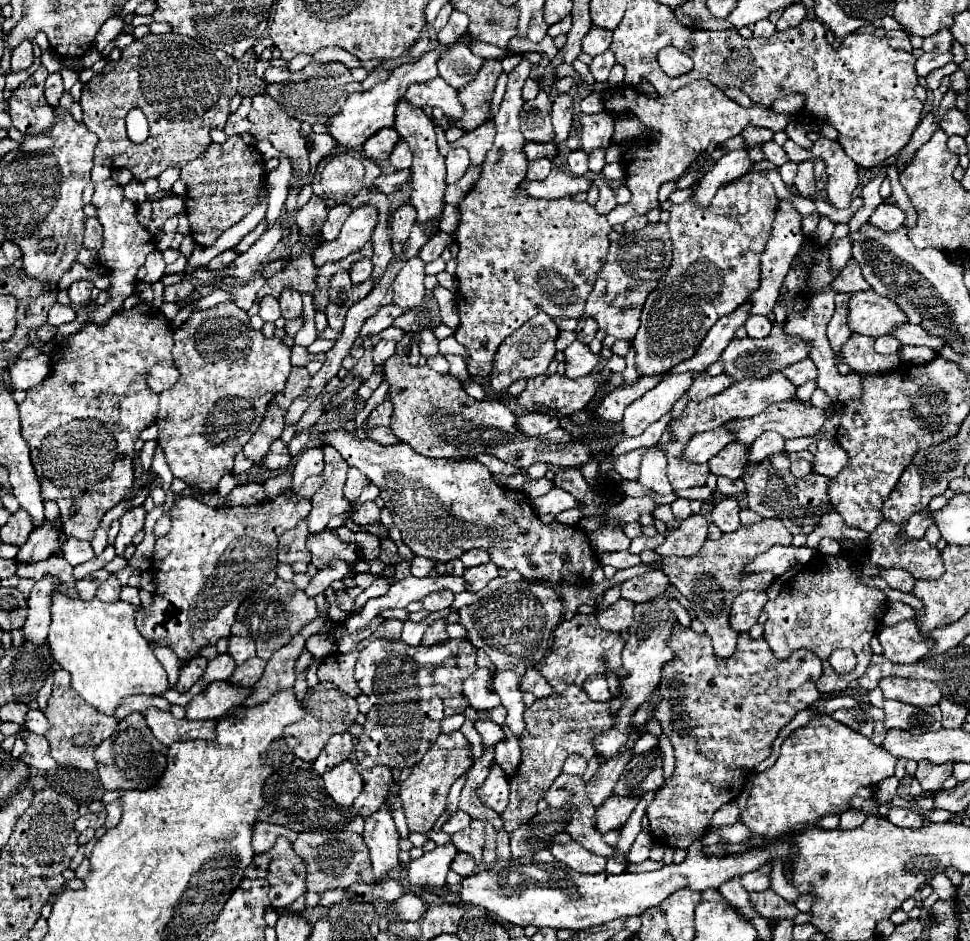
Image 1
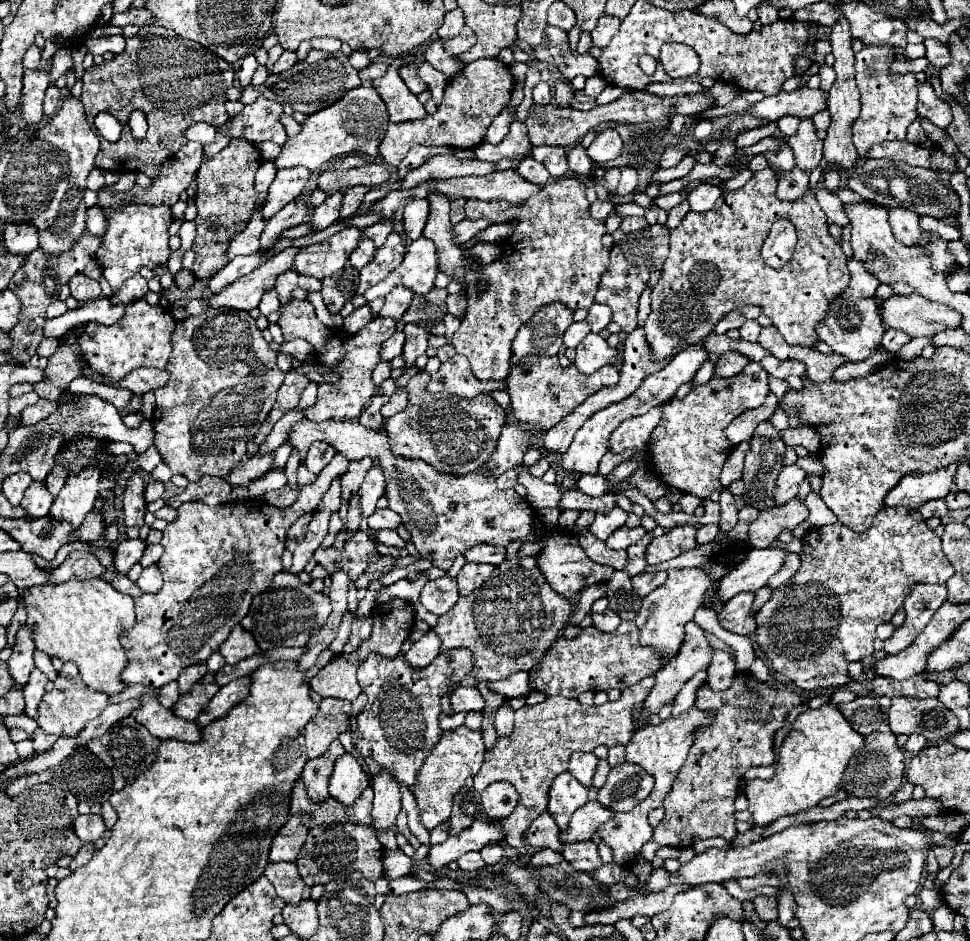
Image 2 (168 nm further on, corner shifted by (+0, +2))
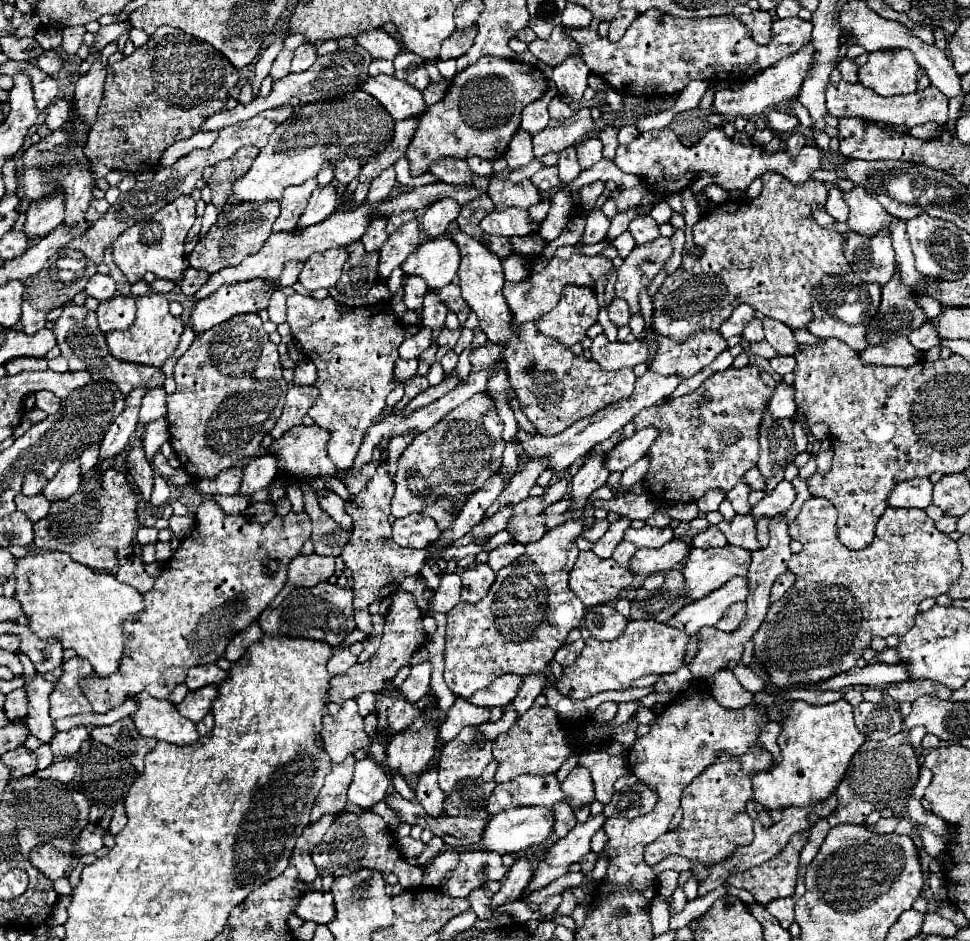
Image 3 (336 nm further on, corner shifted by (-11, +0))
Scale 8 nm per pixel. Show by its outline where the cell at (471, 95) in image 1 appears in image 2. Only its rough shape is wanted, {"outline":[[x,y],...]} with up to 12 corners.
{"outline":[[477,59],[447,83],[435,115],[391,123],[379,157],[411,145],[477,147],[509,103],[513,77]]}

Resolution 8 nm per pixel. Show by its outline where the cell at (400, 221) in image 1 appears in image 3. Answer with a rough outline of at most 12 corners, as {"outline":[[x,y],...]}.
{"outline":[[454,199],[432,203],[422,229],[430,237],[440,237],[460,215]]}

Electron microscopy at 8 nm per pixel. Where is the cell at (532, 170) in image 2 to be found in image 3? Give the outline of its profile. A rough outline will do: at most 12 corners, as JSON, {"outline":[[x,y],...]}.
{"outline":[[544,167],[532,177],[542,193],[560,185],[558,167]]}

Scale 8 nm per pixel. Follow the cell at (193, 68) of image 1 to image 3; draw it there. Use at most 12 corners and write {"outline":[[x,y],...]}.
{"outline":[[170,25],[108,67],[84,155],[154,167],[238,71]]}

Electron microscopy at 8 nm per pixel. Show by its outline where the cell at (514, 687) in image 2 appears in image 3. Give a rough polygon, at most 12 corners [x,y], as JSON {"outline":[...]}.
{"outline":[[500,675],[468,701],[504,707],[516,697],[520,675]]}

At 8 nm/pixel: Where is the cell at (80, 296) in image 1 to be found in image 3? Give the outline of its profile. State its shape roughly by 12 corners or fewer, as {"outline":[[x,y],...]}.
{"outline":[[110,275],[88,279],[86,293],[98,301],[116,295],[116,283]]}

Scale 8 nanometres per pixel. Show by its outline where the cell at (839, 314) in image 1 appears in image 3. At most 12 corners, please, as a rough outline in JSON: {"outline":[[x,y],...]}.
{"outline":[[846,231],[844,255],[866,283],[886,285],[896,269],[888,231]]}

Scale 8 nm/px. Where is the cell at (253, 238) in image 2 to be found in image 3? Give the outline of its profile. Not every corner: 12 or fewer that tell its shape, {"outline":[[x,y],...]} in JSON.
{"outline":[[316,179],[288,187],[280,201],[282,213],[272,227],[290,231],[302,215]]}

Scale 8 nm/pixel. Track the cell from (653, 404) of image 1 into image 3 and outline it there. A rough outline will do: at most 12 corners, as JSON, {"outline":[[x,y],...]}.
{"outline":[[652,427],[624,439],[606,455],[608,471],[642,459],[656,439]]}

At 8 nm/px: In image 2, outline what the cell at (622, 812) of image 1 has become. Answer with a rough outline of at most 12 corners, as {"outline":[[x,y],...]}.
{"outline":[[589,801],[569,821],[561,841],[591,839],[615,811]]}

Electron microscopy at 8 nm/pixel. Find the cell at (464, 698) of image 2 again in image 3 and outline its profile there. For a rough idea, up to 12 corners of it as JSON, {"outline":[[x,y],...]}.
{"outline":[[458,697],[440,727],[438,741],[452,741],[464,727],[490,719],[486,707]]}

